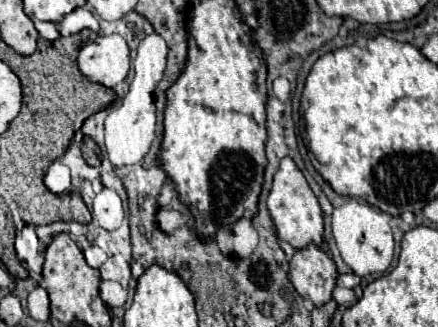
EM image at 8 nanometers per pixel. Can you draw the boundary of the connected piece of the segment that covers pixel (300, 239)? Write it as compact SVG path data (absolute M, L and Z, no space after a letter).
M284 157L280 163L278 173L274 175L274 185L268 195L268 211L270 217L278 229L278 239L290 243L294 249L304 249L308 245L322 247L322 233L324 233L324 219L322 219L322 209L308 187L304 175L300 169L294 165L290 157Z

